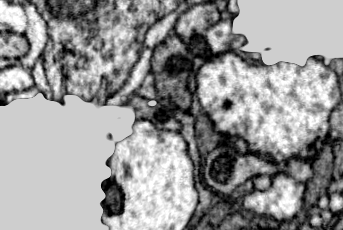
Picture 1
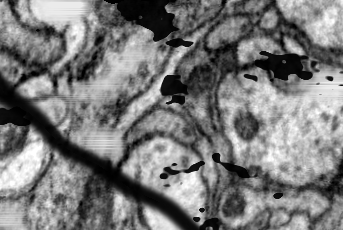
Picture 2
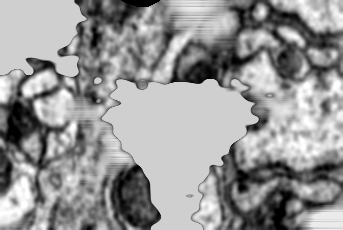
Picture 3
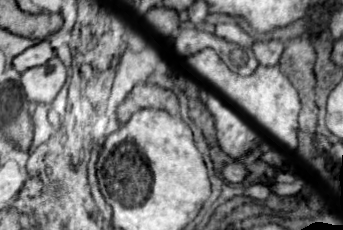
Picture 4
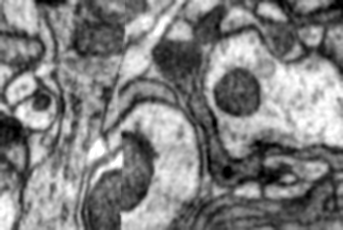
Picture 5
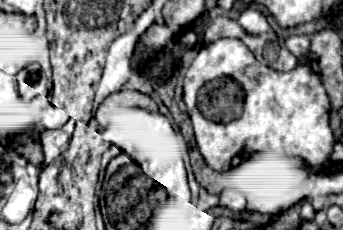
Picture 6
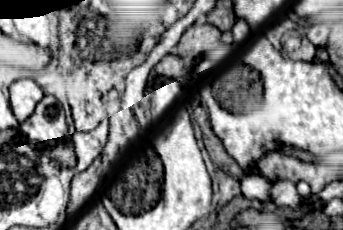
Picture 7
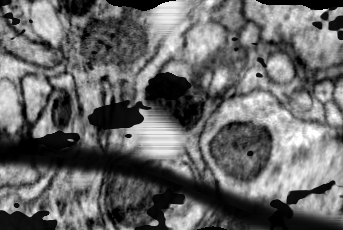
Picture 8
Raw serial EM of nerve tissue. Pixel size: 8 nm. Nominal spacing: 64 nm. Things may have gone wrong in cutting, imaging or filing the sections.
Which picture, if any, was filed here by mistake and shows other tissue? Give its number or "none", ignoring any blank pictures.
none

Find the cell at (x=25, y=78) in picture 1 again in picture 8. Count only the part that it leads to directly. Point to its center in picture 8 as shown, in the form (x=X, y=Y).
(x=36, y=91)

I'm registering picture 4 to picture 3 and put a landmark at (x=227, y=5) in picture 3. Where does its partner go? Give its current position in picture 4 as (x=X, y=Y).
(x=168, y=4)

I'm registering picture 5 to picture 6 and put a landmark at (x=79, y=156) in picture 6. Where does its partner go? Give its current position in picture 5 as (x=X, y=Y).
(x=62, y=163)

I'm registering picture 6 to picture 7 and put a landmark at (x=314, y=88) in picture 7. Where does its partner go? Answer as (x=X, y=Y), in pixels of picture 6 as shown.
(x=295, y=102)

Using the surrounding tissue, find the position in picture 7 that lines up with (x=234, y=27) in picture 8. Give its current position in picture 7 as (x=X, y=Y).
(x=222, y=28)

